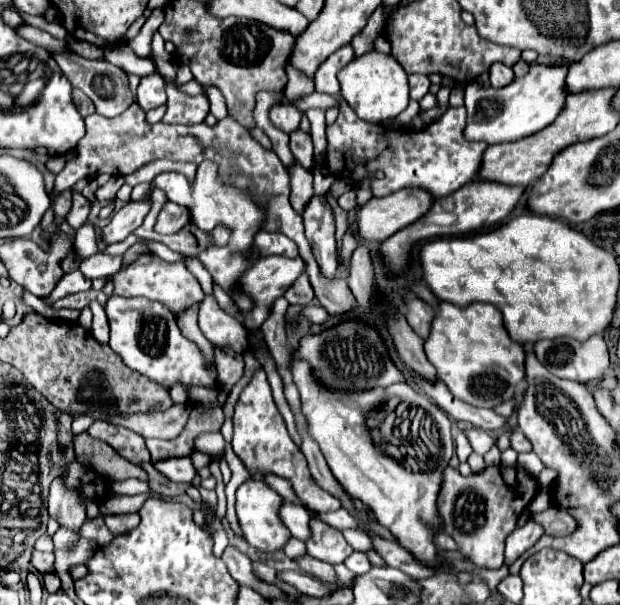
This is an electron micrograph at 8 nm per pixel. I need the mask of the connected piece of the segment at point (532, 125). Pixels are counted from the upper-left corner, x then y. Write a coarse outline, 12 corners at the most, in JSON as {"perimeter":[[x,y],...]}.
{"perimeter":[[569,65],[465,89],[465,137],[517,141],[563,111]]}

